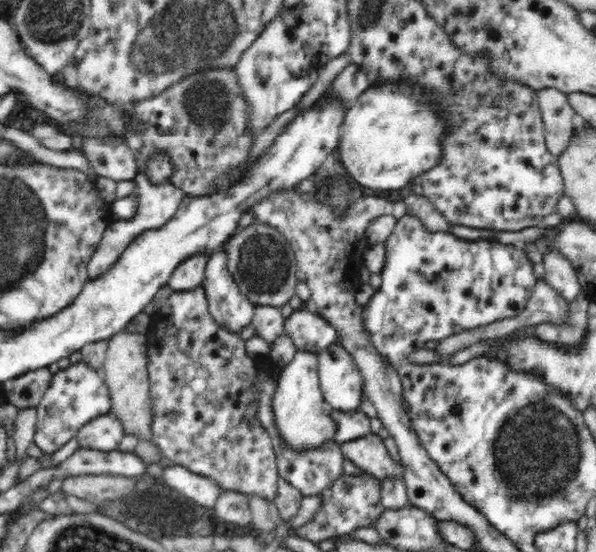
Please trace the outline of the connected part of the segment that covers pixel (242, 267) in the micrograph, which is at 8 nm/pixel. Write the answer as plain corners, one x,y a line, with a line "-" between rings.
256,220
234,232
222,242
221,252
226,255
226,266
240,293
254,306
282,307
296,295
297,260
292,245
275,226

